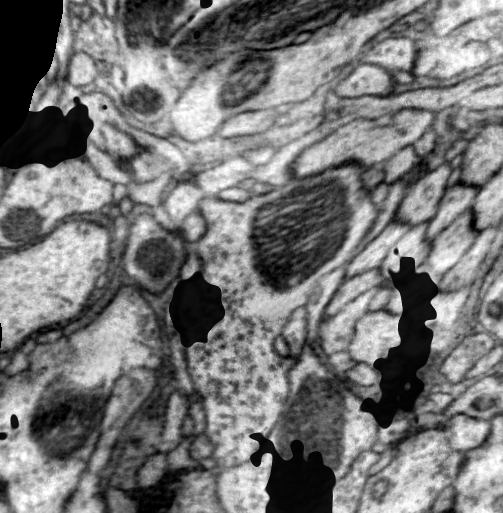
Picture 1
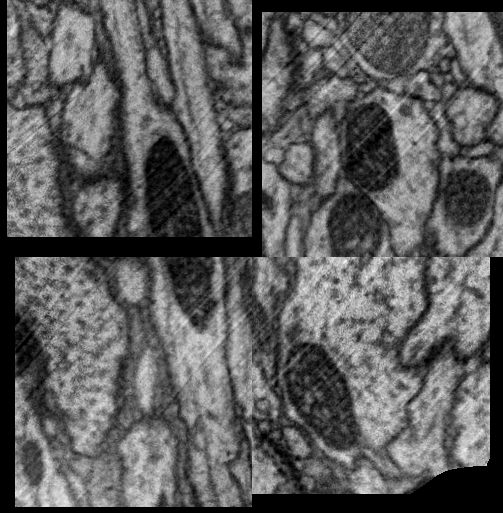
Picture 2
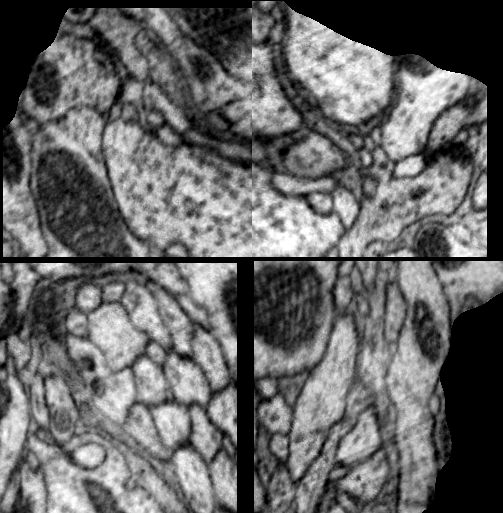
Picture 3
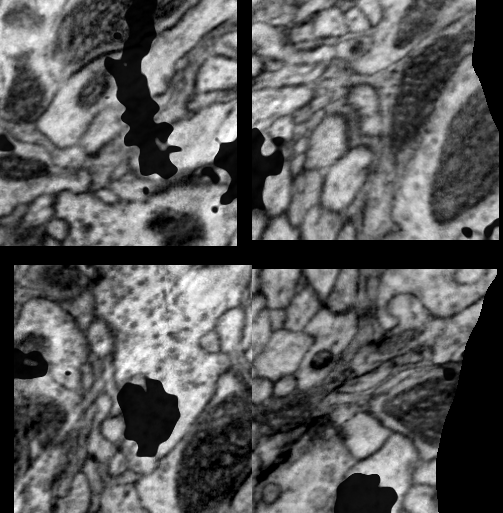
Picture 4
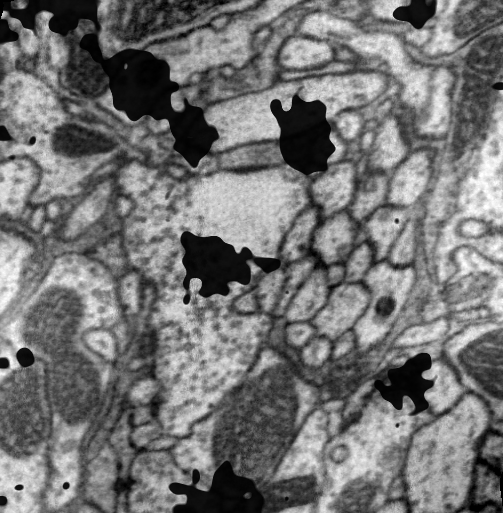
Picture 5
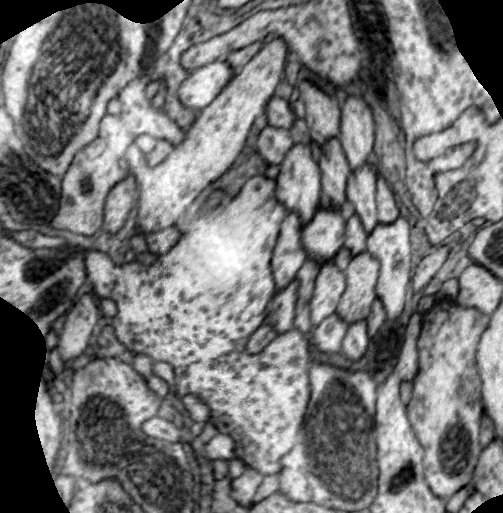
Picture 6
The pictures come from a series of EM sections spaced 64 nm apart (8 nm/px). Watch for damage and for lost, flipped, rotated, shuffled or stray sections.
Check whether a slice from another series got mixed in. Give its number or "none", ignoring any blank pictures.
2

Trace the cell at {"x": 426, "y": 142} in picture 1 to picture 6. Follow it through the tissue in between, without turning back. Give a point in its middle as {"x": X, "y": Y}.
{"x": 280, "y": 112}

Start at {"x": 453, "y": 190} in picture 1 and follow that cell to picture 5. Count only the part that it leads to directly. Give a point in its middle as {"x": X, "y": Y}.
{"x": 372, "y": 189}

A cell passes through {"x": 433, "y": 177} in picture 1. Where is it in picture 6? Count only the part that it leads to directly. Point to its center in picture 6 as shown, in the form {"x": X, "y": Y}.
{"x": 300, "y": 182}

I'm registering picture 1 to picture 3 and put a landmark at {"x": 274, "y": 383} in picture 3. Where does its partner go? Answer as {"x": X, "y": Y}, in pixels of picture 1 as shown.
{"x": 375, "y": 200}

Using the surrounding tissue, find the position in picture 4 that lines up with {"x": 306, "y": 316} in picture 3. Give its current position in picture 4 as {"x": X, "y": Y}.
{"x": 173, "y": 203}

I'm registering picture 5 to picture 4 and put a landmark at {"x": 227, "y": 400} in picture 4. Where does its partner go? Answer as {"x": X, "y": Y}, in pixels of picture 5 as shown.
{"x": 268, "y": 361}

